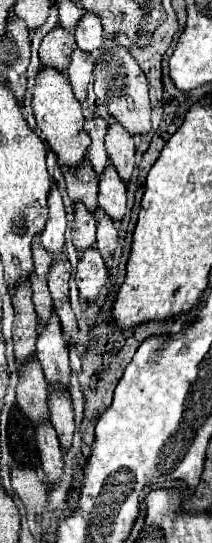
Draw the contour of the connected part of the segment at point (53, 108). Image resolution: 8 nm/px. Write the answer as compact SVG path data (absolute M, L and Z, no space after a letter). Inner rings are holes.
M52 66L40 68L38 74L36 74L36 86L34 86L34 94L32 94L32 108L34 108L38 128L42 130L40 134L44 136L48 146L58 154L60 164L62 166L72 166L72 168L78 166L82 162L82 158L86 156L86 148L90 144L88 142L90 138L84 132L82 106L76 100L66 74L58 72Z

